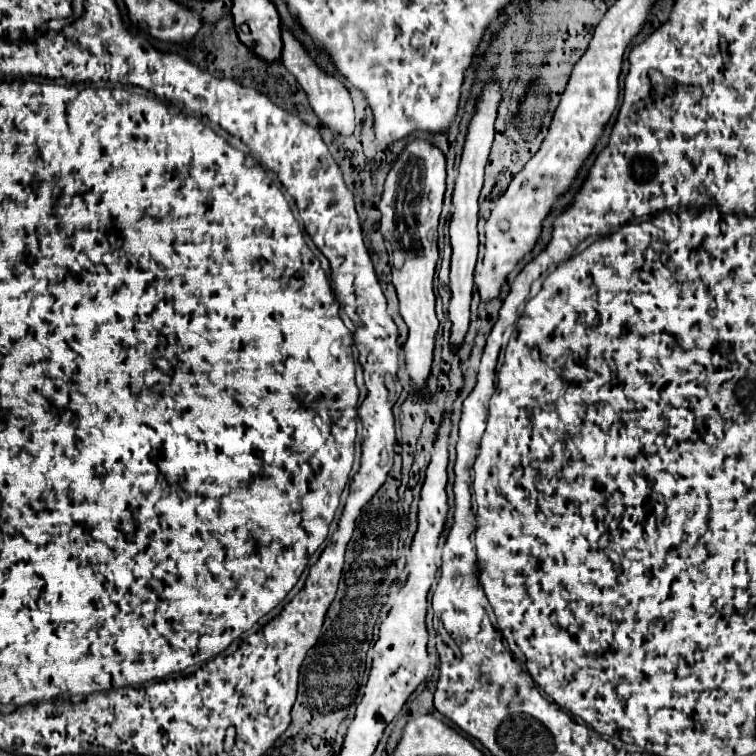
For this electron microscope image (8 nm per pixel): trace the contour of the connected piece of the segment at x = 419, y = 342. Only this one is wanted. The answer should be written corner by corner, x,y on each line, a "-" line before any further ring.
412,141
396,157
386,183
384,195
380,201
382,225
380,233
384,235
386,247
392,257
392,283
400,299
400,315
408,325
406,341
406,371
414,389
422,389
432,365
434,337
438,331
438,317
434,311
436,299
432,289
434,267
438,261
438,217
442,211
446,187
446,159
444,153
428,141

